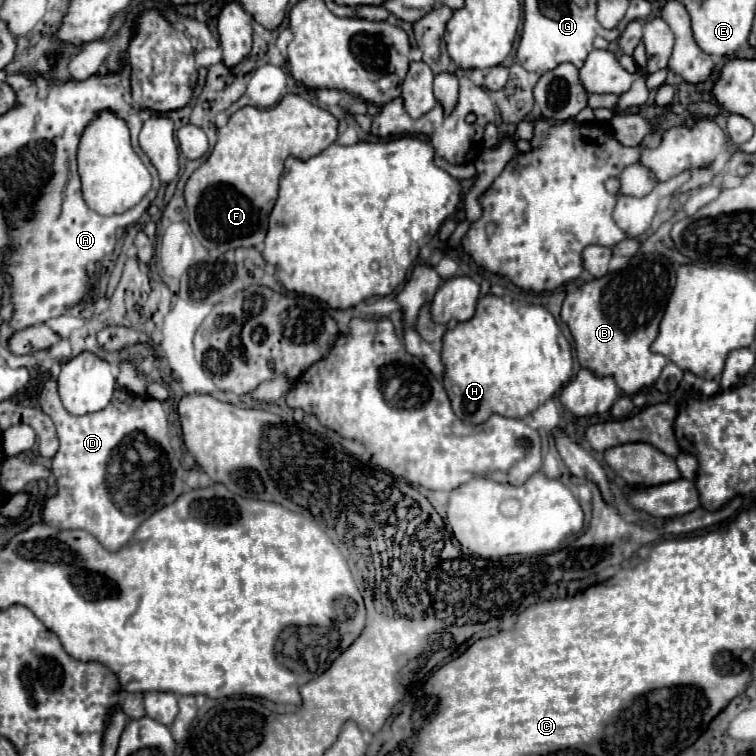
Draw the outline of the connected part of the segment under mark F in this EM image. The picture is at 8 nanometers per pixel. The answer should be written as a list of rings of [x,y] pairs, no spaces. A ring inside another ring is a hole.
[[[287,94],[277,106],[273,108],[257,108],[245,106],[237,110],[229,122],[219,128],[219,138],[209,154],[207,162],[201,164],[185,184],[185,202],[187,202],[187,222],[193,234],[207,250],[231,250],[239,246],[261,246],[269,228],[269,214],[277,200],[279,192],[279,176],[283,172],[283,162],[287,156],[295,156],[307,160],[309,156],[317,156],[329,144],[337,140],[339,120],[329,112],[323,110],[297,94]]]

